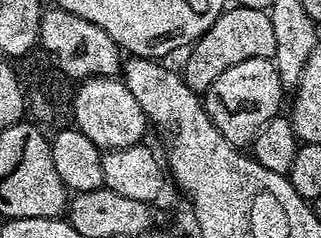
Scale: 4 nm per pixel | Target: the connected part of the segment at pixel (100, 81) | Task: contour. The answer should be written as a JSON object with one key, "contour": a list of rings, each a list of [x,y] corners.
{"contour":[[[89,77],[76,93],[72,109],[76,112],[75,128],[93,141],[101,151],[121,149],[139,145],[145,140],[146,118],[142,107],[138,107],[134,95],[125,87],[123,80],[116,77]]]}

